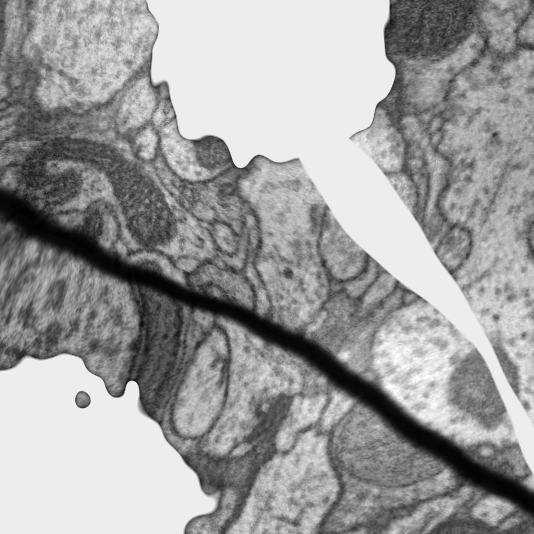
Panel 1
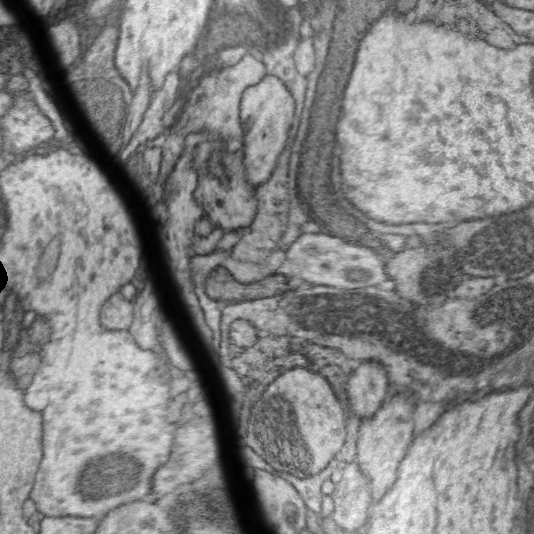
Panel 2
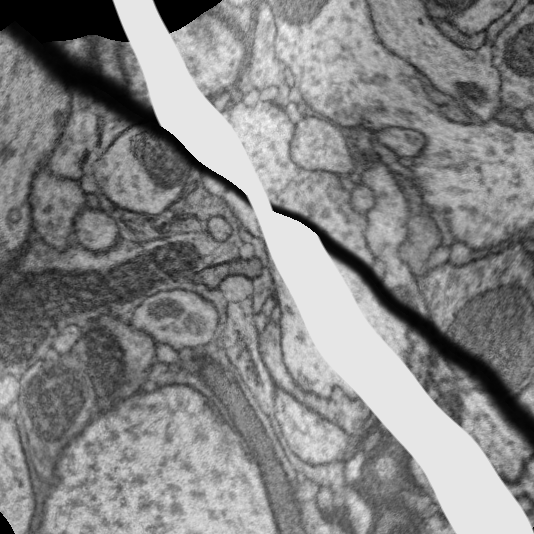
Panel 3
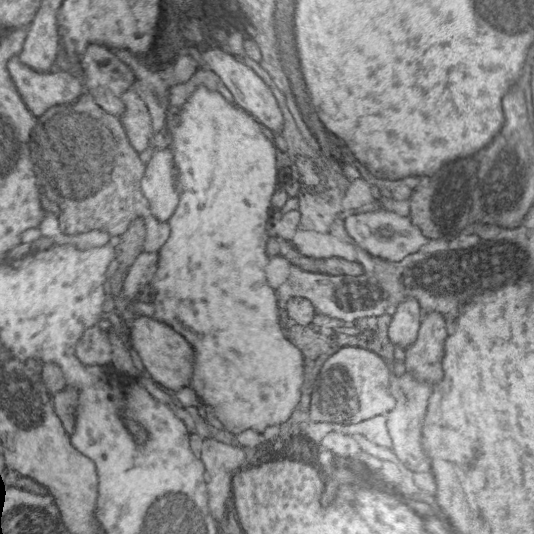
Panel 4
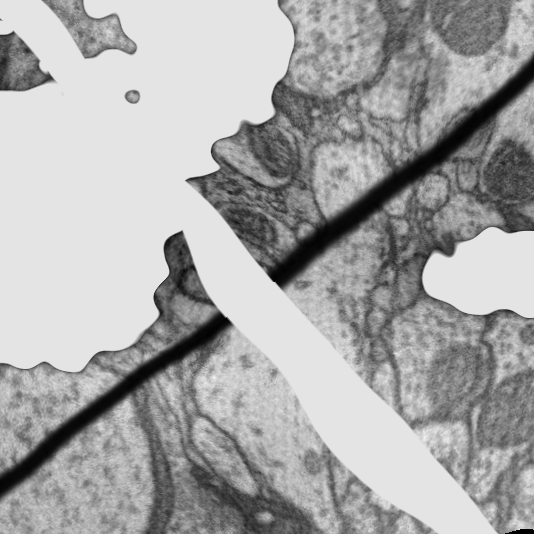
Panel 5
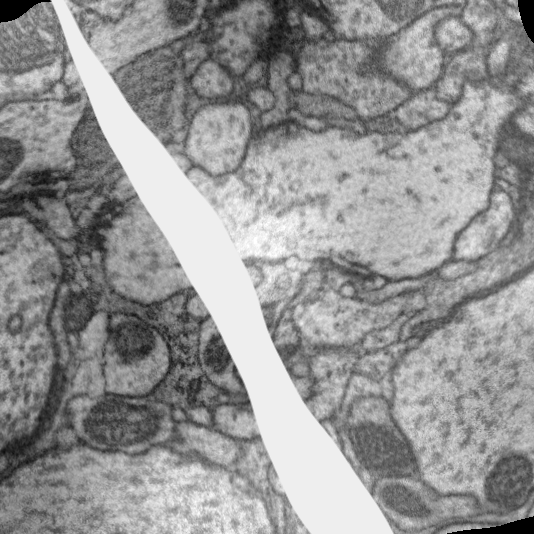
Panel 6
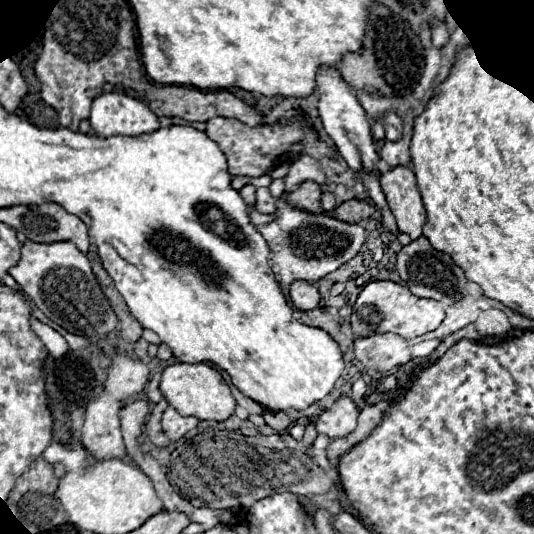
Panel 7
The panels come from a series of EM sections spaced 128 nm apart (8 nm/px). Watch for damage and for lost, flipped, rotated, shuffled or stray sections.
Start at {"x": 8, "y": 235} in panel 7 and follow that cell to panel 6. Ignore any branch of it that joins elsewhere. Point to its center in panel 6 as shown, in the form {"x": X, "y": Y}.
{"x": 451, "y": 34}

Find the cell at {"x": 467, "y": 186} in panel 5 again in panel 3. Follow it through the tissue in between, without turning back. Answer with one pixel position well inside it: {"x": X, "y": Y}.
{"x": 454, "y": 112}

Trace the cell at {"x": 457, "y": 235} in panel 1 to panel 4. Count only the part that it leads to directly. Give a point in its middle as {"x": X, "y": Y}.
{"x": 93, "y": 346}

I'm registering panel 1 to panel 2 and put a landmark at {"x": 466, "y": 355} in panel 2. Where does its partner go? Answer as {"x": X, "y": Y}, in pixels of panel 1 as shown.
{"x": 73, "y": 161}

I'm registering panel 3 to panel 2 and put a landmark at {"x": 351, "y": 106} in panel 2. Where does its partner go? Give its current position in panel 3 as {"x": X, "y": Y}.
{"x": 248, "y": 481}

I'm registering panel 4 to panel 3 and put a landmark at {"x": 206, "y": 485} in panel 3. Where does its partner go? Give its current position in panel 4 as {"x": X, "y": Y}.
{"x": 370, "y": 91}

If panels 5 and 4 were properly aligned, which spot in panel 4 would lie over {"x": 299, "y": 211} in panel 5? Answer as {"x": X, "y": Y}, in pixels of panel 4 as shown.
{"x": 314, "y": 334}

